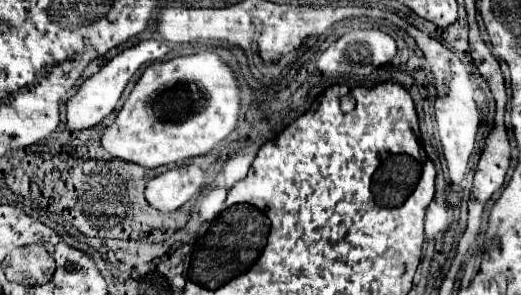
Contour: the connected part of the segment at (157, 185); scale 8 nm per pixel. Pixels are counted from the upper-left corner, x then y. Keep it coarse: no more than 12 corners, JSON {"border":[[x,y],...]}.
{"border":[[179,165],[147,183],[161,213],[181,209],[205,187],[197,165]]}

